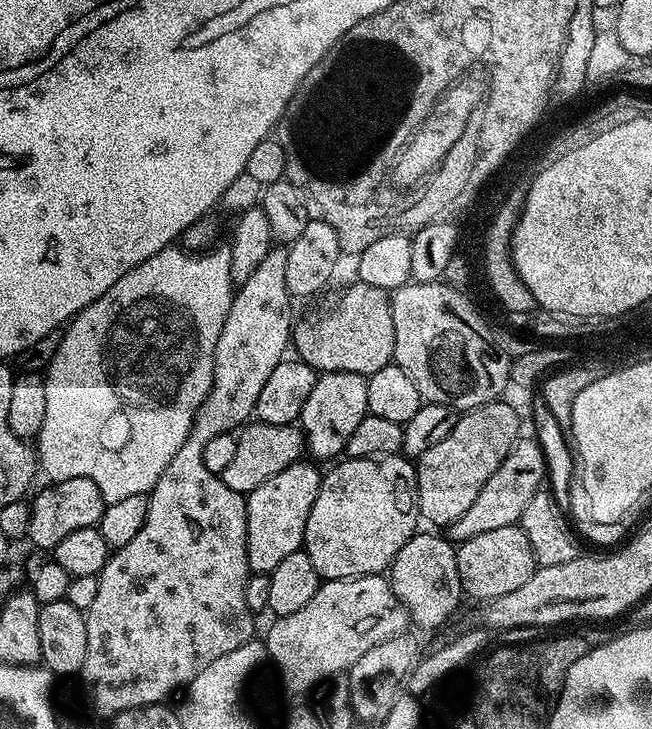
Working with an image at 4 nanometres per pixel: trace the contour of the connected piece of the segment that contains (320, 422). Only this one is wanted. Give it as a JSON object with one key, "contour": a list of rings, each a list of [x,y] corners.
{"contour":[[[325,372],[317,375],[314,390],[310,390],[310,398],[306,398],[306,406],[302,406],[302,414],[298,421],[304,433],[307,455],[317,456],[312,457],[317,461],[328,460],[336,455],[339,457],[348,447],[350,434],[354,434],[358,422],[362,422],[362,418],[367,415],[367,376],[349,372]]]}

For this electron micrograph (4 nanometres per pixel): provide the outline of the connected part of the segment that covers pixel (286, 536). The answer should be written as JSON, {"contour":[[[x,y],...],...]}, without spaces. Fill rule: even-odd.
{"contour":[[[297,462],[286,466],[286,470],[282,470],[282,474],[274,474],[274,478],[266,478],[266,482],[262,482],[262,486],[258,486],[258,490],[247,493],[248,501],[248,529],[246,530],[246,546],[248,547],[248,571],[252,574],[267,574],[274,570],[274,566],[278,566],[287,556],[301,551],[304,547],[304,535],[306,534],[306,518],[310,518],[310,510],[314,506],[314,498],[318,498],[318,490],[322,479],[321,469],[316,469],[315,463],[304,464],[305,462]]]}

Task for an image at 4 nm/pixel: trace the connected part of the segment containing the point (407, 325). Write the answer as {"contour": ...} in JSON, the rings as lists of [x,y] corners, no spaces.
{"contour":[[[409,282],[395,289],[391,293],[390,299],[392,301],[392,317],[394,318],[394,363],[402,370],[406,370],[406,374],[410,374],[410,378],[418,386],[421,397],[430,404],[445,404],[457,410],[471,410],[482,406],[483,404],[490,404],[501,399],[500,396],[504,392],[504,387],[509,387],[509,376],[511,374],[511,366],[513,357],[508,356],[506,349],[500,345],[500,340],[496,337],[494,329],[488,325],[488,320],[471,304],[470,301],[464,297],[465,293],[458,288],[451,288],[449,284],[437,282],[434,284],[418,284]]]}

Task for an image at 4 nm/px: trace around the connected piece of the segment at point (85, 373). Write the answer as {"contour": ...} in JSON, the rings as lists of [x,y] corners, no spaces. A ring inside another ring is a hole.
{"contour":[[[169,246],[158,250],[154,258],[146,258],[134,270],[122,274],[106,294],[102,294],[90,306],[86,306],[79,314],[73,316],[63,329],[64,337],[56,348],[56,353],[46,364],[44,385],[46,386],[46,419],[42,421],[42,430],[38,437],[38,464],[49,477],[49,481],[69,480],[70,478],[90,478],[94,486],[102,494],[105,505],[122,502],[122,498],[130,498],[134,494],[147,494],[162,478],[162,470],[170,466],[170,458],[178,454],[182,444],[192,429],[196,418],[196,410],[210,394],[214,382],[214,350],[218,346],[218,334],[222,334],[222,326],[226,322],[226,314],[232,305],[234,285],[230,274],[230,254],[227,247],[222,246],[213,256],[193,254],[180,246]]]}

